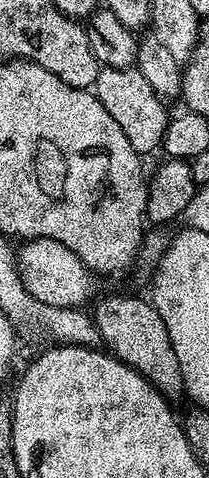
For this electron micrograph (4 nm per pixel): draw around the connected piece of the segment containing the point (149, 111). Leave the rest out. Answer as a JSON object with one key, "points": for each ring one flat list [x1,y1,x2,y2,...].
{"points":[[102,66,101,72,97,74,95,94,103,109,107,109,111,117,115,117,115,122,119,124,119,129,123,129,127,141,131,141,131,149,138,153,146,153,145,151,153,150,156,152,160,148,161,138,171,118,171,111,165,108,168,107,166,100,159,98,155,89,151,89,151,84,143,78,143,73,136,69]]}

